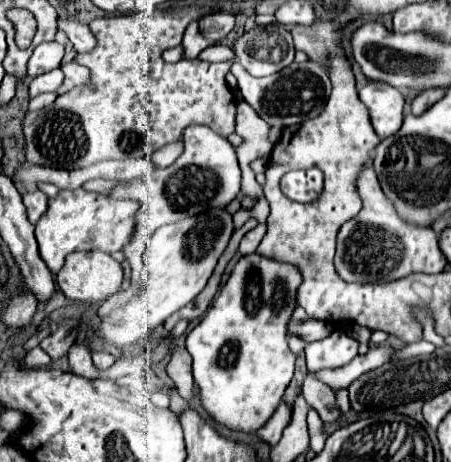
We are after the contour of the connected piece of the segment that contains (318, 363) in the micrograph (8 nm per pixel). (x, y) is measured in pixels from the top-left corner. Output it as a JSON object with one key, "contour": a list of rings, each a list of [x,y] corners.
{"contour":[[[344,330],[332,332],[328,338],[306,346],[308,370],[338,368],[348,364],[358,354],[358,342]]]}

